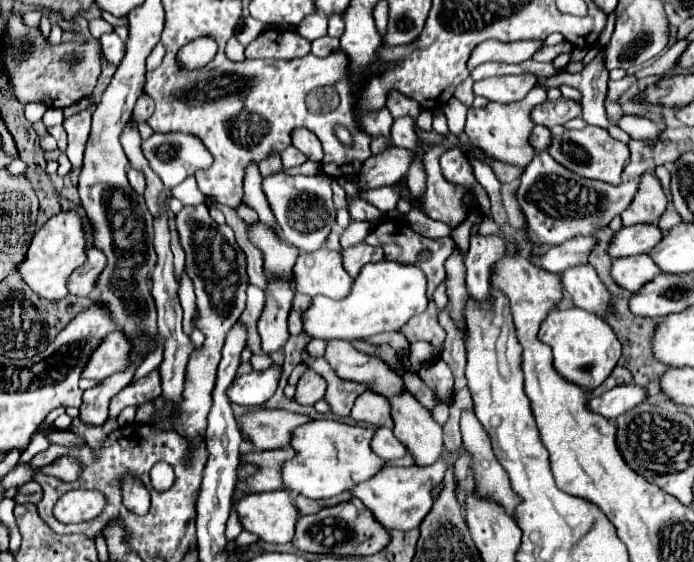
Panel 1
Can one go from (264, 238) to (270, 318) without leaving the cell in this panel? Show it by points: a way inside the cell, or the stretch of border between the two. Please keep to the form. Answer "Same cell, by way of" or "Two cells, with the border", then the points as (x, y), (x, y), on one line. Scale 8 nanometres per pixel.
Two cells, with the border (268, 274), (274, 275), (275, 277), (283, 277), (283, 279), (290, 280)

